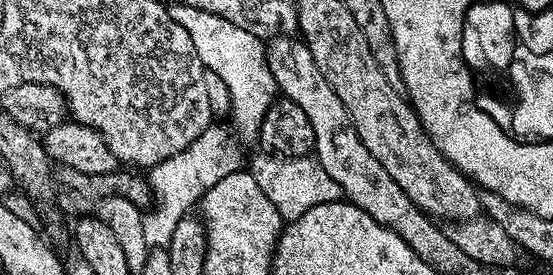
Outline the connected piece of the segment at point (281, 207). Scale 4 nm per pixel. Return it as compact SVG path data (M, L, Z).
M263 150L257 153L253 160L251 157L250 171L284 222L302 218L302 214L306 214L306 210L314 210L314 206L322 206L341 199L342 193L338 182L334 182L334 178L330 178L330 174L322 170L315 155L285 158L273 156Z

